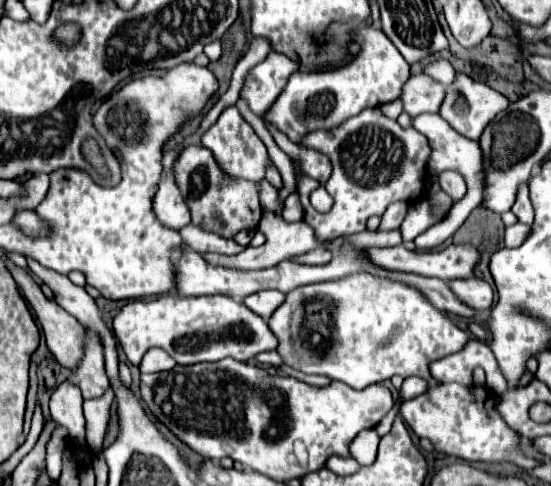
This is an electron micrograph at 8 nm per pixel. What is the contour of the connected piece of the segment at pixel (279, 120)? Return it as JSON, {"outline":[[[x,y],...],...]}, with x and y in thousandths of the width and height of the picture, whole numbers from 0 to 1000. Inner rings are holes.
{"outline":[[[659,53],[648,62],[648,82],[655,86],[655,107],[637,132],[601,148],[528,152],[514,189],[481,230],[477,251],[506,263],[528,292],[546,296],[561,272],[604,267],[662,222],[681,222],[728,202],[731,173],[742,165],[742,132],[728,119],[713,86],[677,53]]]}

